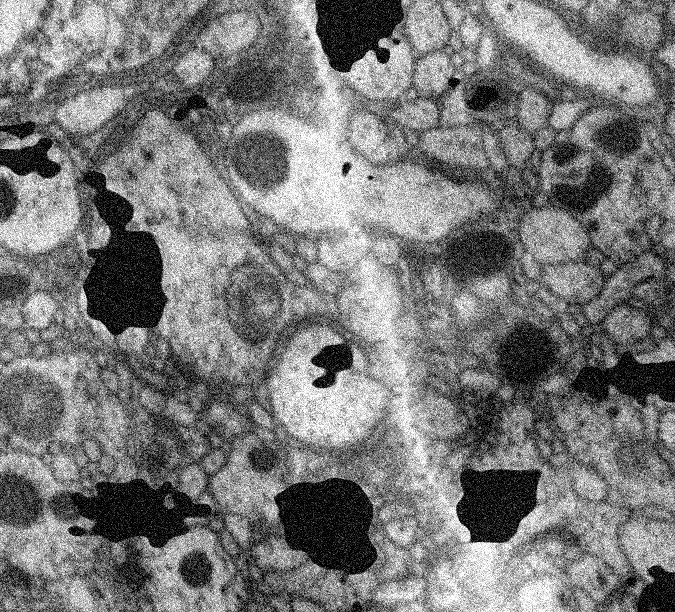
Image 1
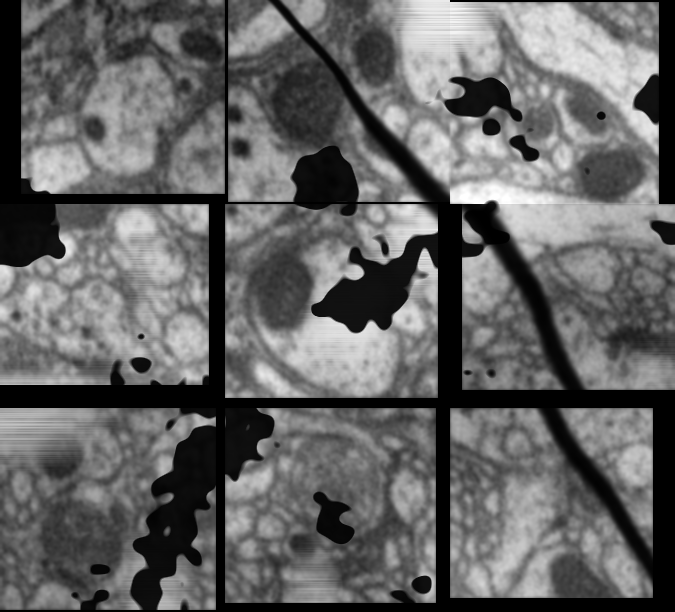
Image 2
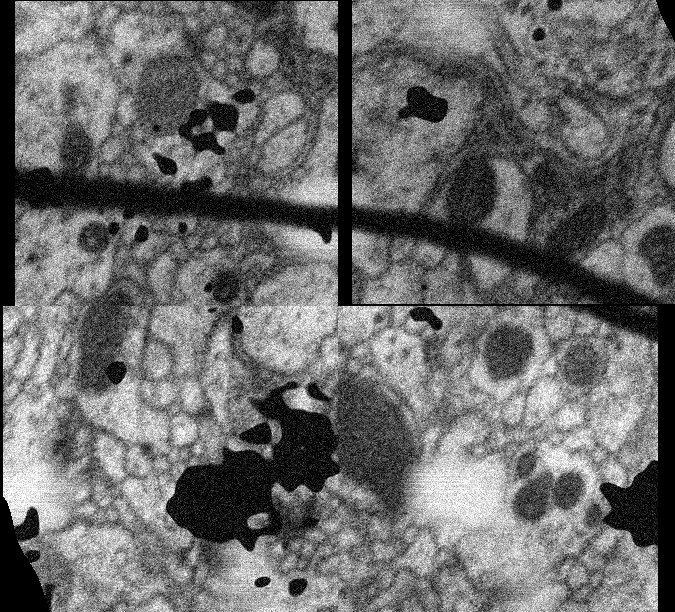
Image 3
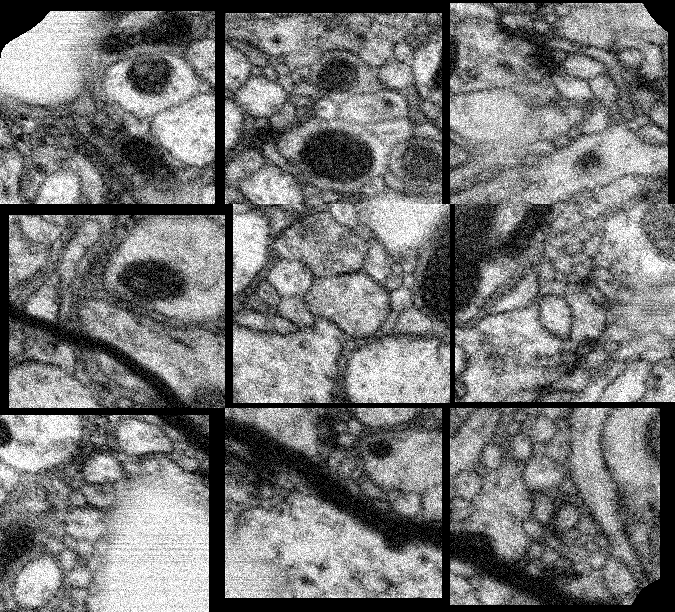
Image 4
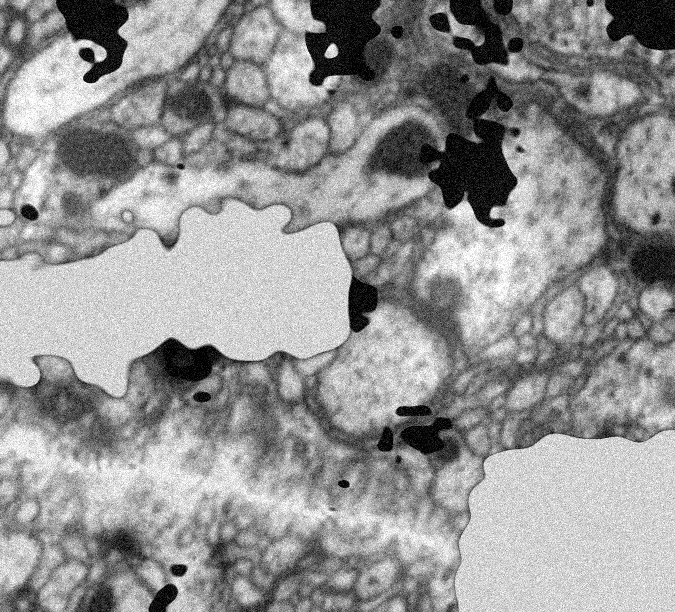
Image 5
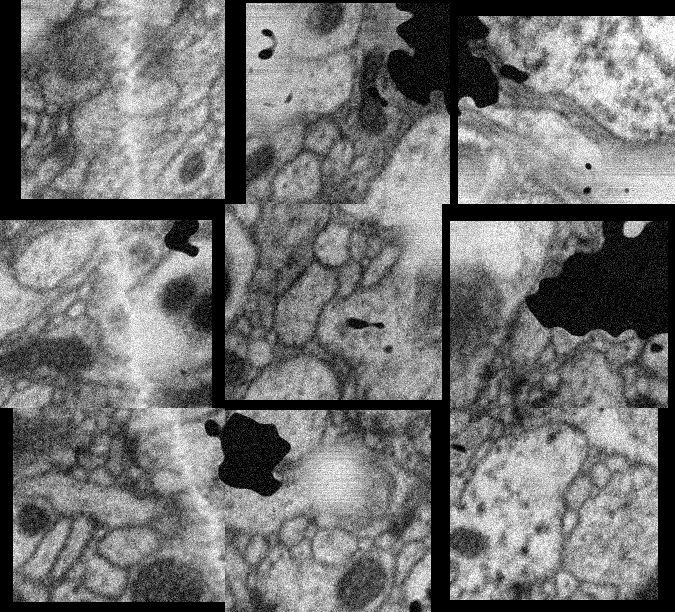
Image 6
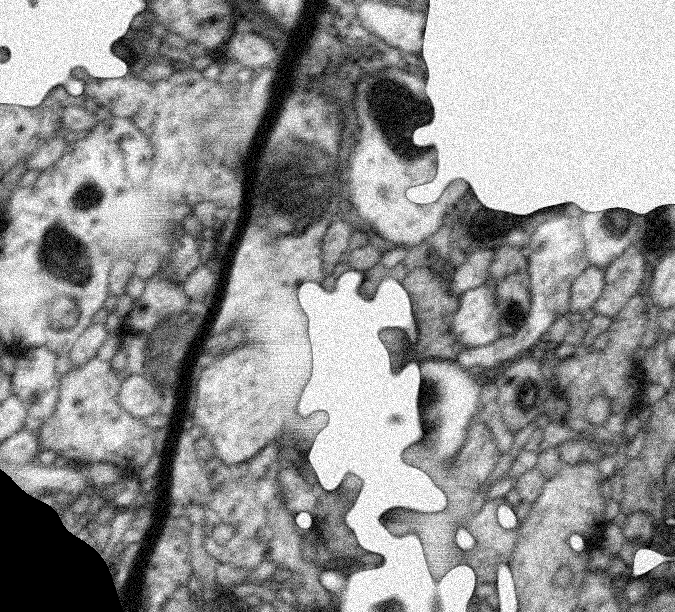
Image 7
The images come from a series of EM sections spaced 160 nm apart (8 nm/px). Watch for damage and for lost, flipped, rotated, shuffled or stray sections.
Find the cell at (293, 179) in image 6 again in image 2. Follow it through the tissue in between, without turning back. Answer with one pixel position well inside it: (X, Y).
(430, 151)

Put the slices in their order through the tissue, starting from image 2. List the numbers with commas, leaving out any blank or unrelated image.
2, 5, 1, 3, 4, 6, 7

